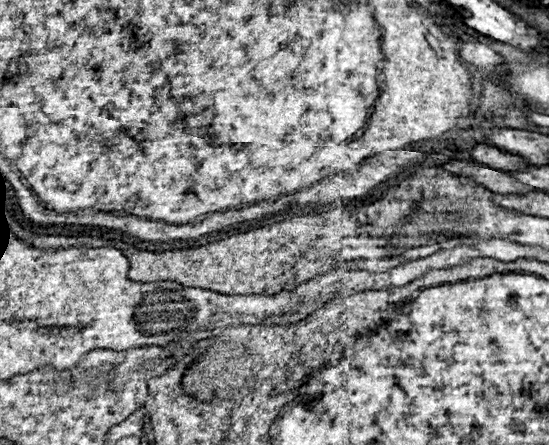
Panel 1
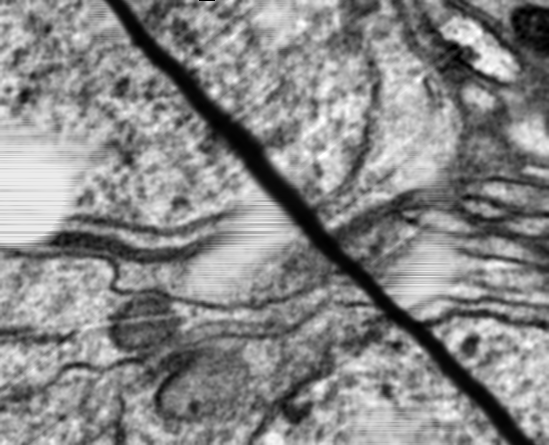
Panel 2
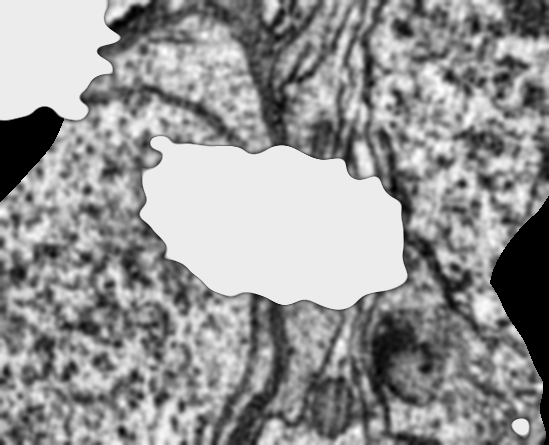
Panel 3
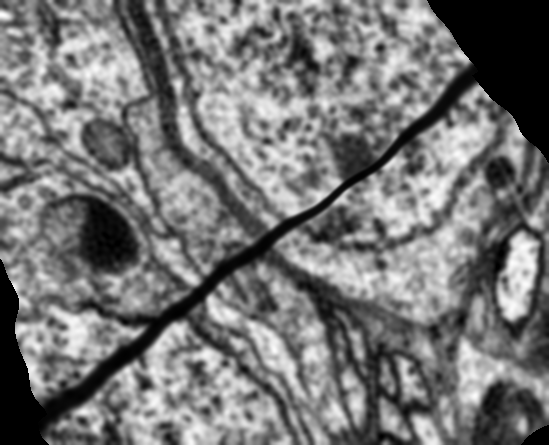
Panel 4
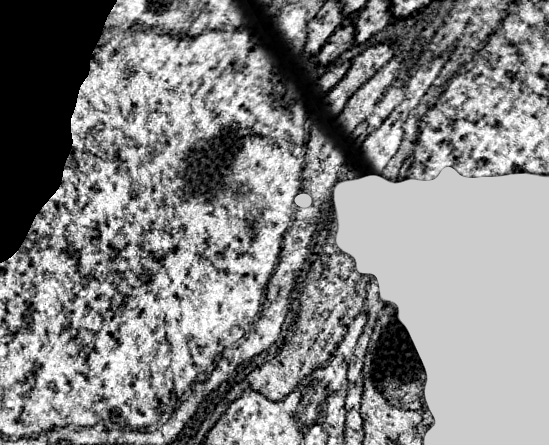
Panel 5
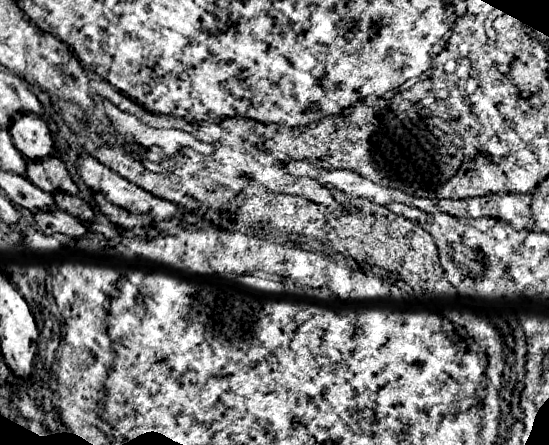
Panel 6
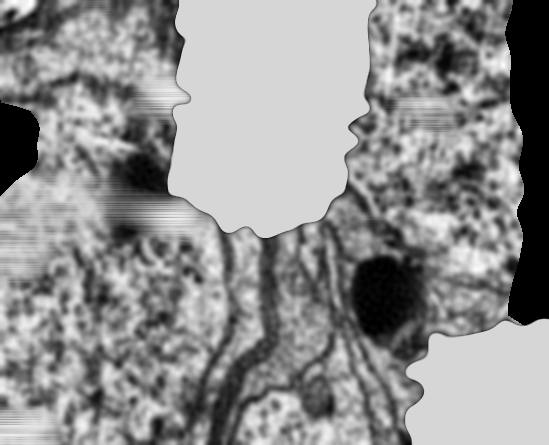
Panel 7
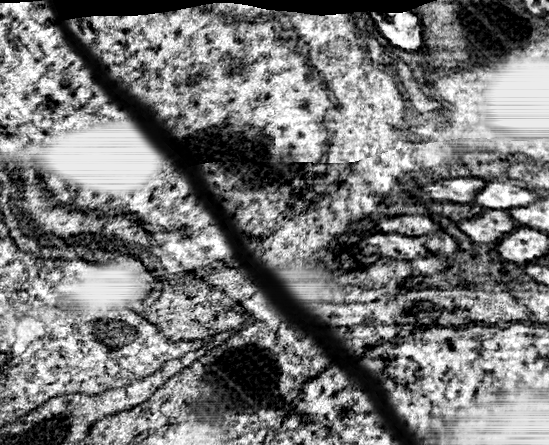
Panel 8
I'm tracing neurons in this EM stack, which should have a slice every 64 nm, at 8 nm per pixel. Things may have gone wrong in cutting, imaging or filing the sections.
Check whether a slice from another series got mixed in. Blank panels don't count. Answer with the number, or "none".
none

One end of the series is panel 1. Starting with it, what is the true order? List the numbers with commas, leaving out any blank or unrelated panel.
1, 2, 3, 4, 5, 6, 7, 8

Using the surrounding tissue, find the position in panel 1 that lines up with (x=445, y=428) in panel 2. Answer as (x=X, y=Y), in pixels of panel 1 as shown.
(x=457, y=416)

